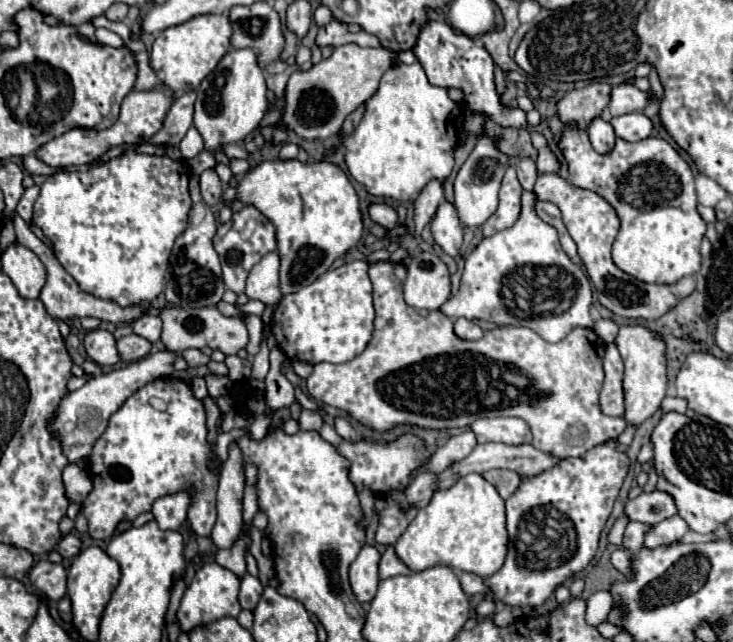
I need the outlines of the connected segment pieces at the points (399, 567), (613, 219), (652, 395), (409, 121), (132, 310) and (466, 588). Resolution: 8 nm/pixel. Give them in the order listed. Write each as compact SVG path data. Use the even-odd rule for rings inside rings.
M395 544L385 546L385 552L379 562L379 578L391 578L397 574L411 574L411 570L401 562L401 558L395 554Z
M556 173L539 176L533 191L537 192L539 200L551 200L559 206L561 216L563 216L563 224L565 224L567 232L571 234L571 238L575 240L575 244L579 248L579 256L585 264L589 280L593 282L593 286L597 290L597 300L601 302L603 308L607 308L613 314L627 318L627 320L643 318L647 322L653 322L657 318L661 318L663 314L667 314L667 310L675 308L679 304L679 300L687 298L695 290L695 278L693 276L685 276L677 284L669 284L669 286L643 284L643 282L631 278L629 274L625 274L623 270L619 270L615 266L615 262L611 258L611 246L613 246L615 236L621 228L621 222L619 222L619 216L615 214L615 208L603 196L595 194L593 190L583 190L583 188L571 186L569 180L561 178ZM627 284L637 286L637 290L641 290L643 296L637 298L637 294L627 294L625 292Z
M621 326L619 334L615 336L615 346L625 362L625 378L623 378L623 390L625 390L625 414L623 420L633 426L641 426L647 418L651 418L659 406L661 400L667 394L667 366L665 366L665 342L659 334L643 328L643 326Z
M397 62L383 74L377 92L367 100L363 120L351 134L339 134L339 140L345 148L345 162L349 174L359 184L363 184L371 196L407 202L415 200L427 186L427 182L431 180L445 182L445 178L453 172L455 166L453 150L459 144L461 126L463 126L463 106L449 98L447 88L431 86L419 62L413 64Z
M13 214L13 226L15 226L15 234L17 234L17 242L27 246L29 250L33 250L39 260L45 264L45 270L47 270L47 284L43 286L41 294L39 294L39 300L45 304L45 310L49 312L49 316L53 318L61 318L61 320L67 320L71 316L77 316L77 318L85 318L85 316L93 316L93 318L99 318L103 322L123 322L123 320L133 320L133 318L139 318L143 312L147 312L149 304L135 304L135 306L129 306L129 308L121 308L119 304L115 302L109 302L109 300L101 300L101 298L95 298L91 294L85 294L77 288L77 282L63 270L63 266L59 264L59 260L55 258L53 250L41 242L33 232L31 228L27 226L27 222L19 216L19 214Z
M461 572L461 574L459 574L459 580L461 580L463 592L465 592L467 596L487 594L487 588L485 588L481 576L477 576L477 574L469 574L469 572Z

